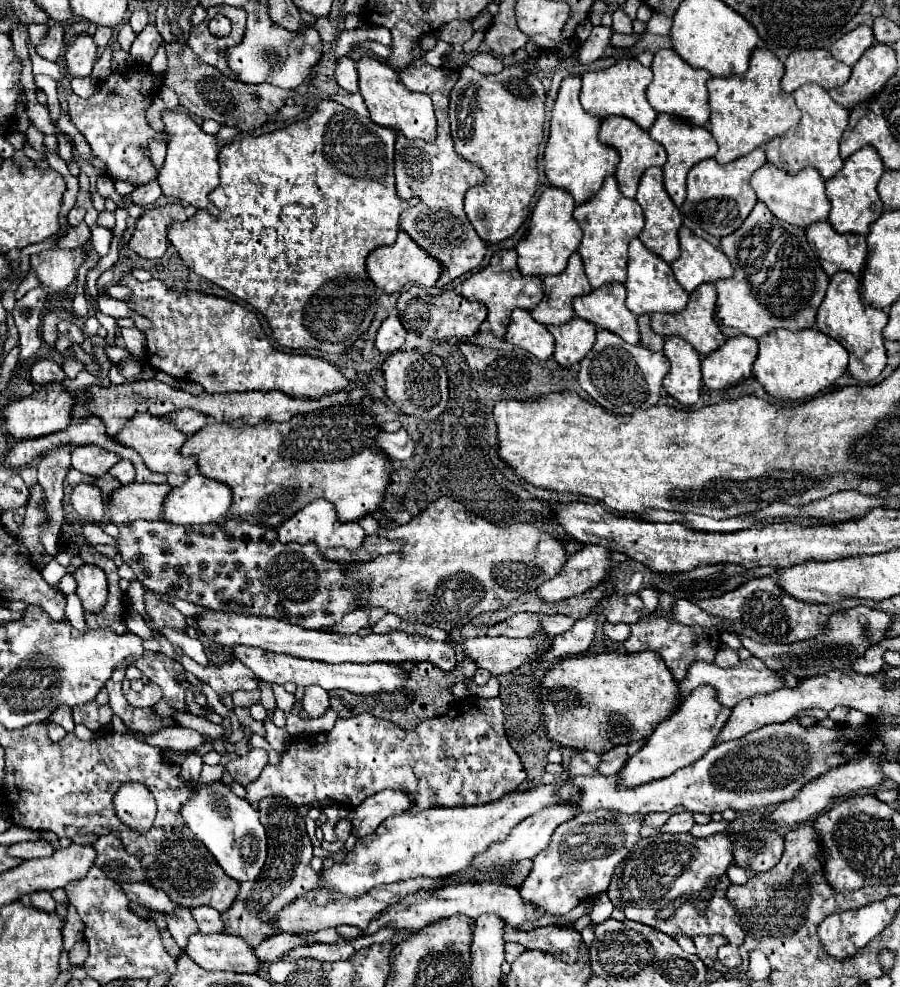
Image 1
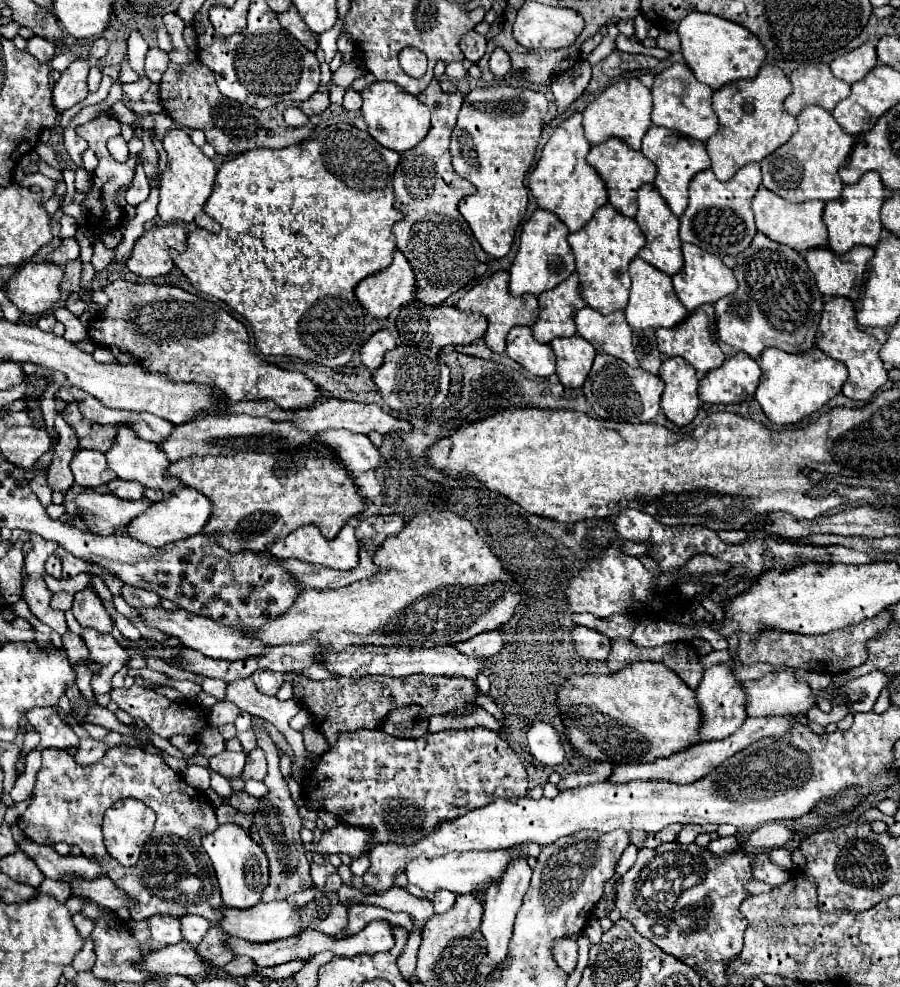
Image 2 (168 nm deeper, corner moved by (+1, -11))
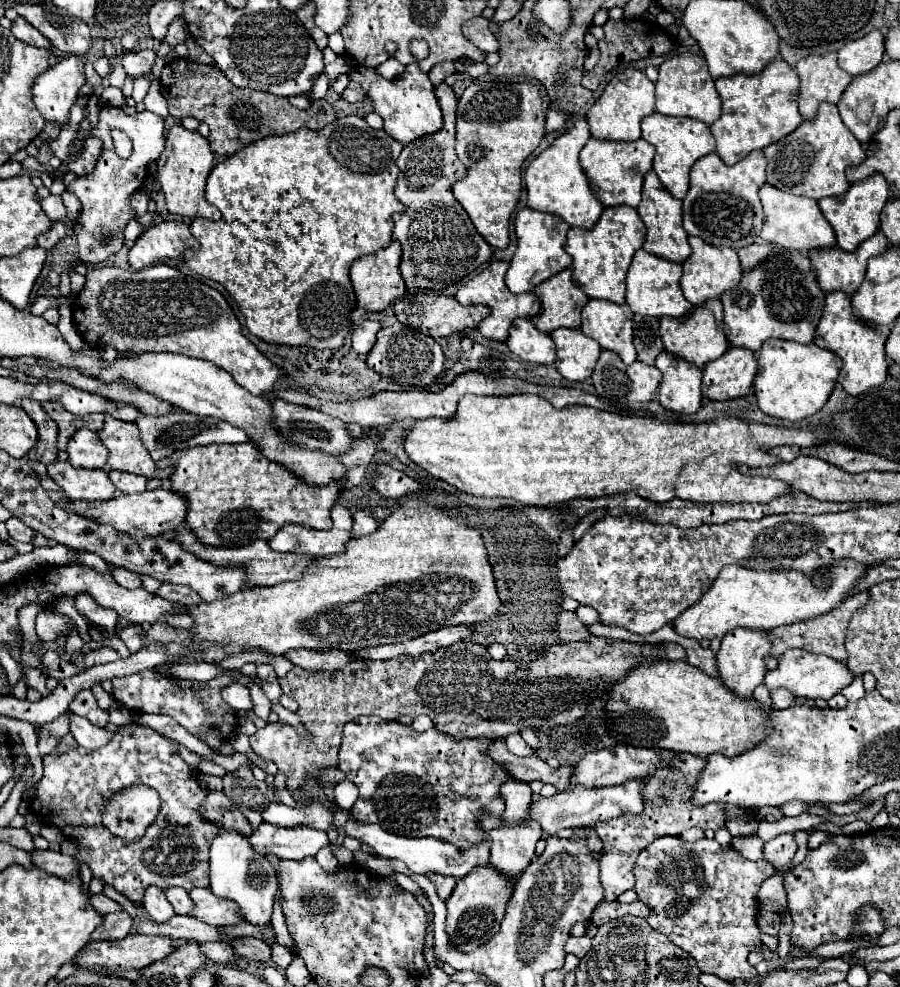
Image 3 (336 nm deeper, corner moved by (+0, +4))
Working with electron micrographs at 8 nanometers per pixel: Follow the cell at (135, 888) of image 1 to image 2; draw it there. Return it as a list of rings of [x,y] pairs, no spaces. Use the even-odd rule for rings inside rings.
[[[100,876],[90,882],[88,880],[68,880],[68,882],[72,886],[72,894],[90,898],[108,910],[118,910],[118,908],[130,910],[136,904],[136,900],[132,900],[132,896],[128,896],[124,890],[116,888],[116,884],[112,884],[108,876]]]

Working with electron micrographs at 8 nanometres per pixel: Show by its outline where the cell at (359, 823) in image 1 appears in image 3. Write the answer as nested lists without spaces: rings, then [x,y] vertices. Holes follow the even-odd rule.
[[[259,825],[251,835],[249,843],[259,855],[273,855],[283,861],[301,861],[317,855],[317,851],[329,845],[327,833],[317,829],[277,829],[275,825]]]

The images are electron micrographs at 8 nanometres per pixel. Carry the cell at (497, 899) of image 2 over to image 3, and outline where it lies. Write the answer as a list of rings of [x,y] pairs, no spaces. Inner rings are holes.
[[[509,777],[505,781],[505,785],[501,785],[501,797],[507,805],[503,819],[505,825],[495,827],[489,831],[489,841],[491,841],[491,865],[513,879],[519,879],[519,875],[525,871],[525,867],[531,863],[531,859],[535,857],[535,845],[541,839],[541,825],[537,825],[535,821],[529,819],[529,809],[531,809],[531,801],[533,801],[533,791],[525,781],[517,781],[513,777]]]

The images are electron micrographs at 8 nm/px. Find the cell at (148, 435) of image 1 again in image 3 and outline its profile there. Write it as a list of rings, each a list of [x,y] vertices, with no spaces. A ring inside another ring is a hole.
[[[105,415],[103,429],[99,429],[97,435],[109,449],[107,469],[135,473],[147,479],[171,477],[169,475],[171,469],[157,469],[155,461],[149,457],[149,453],[145,453],[145,447],[141,445],[135,423],[125,423],[125,421],[113,419],[111,415]]]

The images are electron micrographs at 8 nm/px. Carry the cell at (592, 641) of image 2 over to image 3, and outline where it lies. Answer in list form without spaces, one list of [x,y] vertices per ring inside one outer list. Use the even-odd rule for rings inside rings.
[[[561,611],[557,619],[557,633],[561,643],[571,643],[571,641],[583,641],[589,631],[585,625],[575,617],[573,611]]]

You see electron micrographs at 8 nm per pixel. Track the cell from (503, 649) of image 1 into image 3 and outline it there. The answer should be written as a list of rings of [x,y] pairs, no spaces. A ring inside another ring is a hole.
[[[293,649],[287,651],[285,657],[305,671],[337,671],[343,669],[349,661],[353,661],[351,653],[313,653],[311,649]]]

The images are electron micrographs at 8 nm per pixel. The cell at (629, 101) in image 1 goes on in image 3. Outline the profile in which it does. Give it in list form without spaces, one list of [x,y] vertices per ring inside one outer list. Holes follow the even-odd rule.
[[[639,69],[619,71],[605,87],[603,95],[593,103],[587,113],[587,123],[591,137],[605,141],[637,141],[641,137],[639,123],[643,117],[655,111],[655,85]]]

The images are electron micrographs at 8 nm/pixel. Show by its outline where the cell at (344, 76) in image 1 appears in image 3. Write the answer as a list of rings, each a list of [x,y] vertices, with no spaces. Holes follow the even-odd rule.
[[[351,81],[351,83],[347,85],[347,89],[343,91],[343,99],[345,99],[345,101],[349,101],[349,103],[363,101],[363,99],[365,99],[365,91],[361,89],[361,85],[359,85],[359,83]]]

